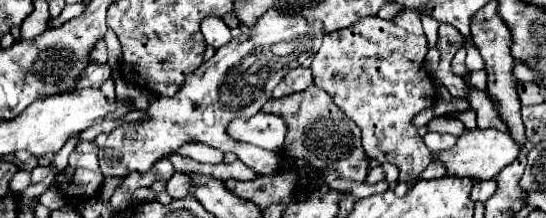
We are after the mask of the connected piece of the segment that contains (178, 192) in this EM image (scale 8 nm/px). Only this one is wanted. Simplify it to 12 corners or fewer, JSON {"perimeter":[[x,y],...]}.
{"perimeter":[[175,173],[165,191],[173,199],[189,195],[189,177]]}

